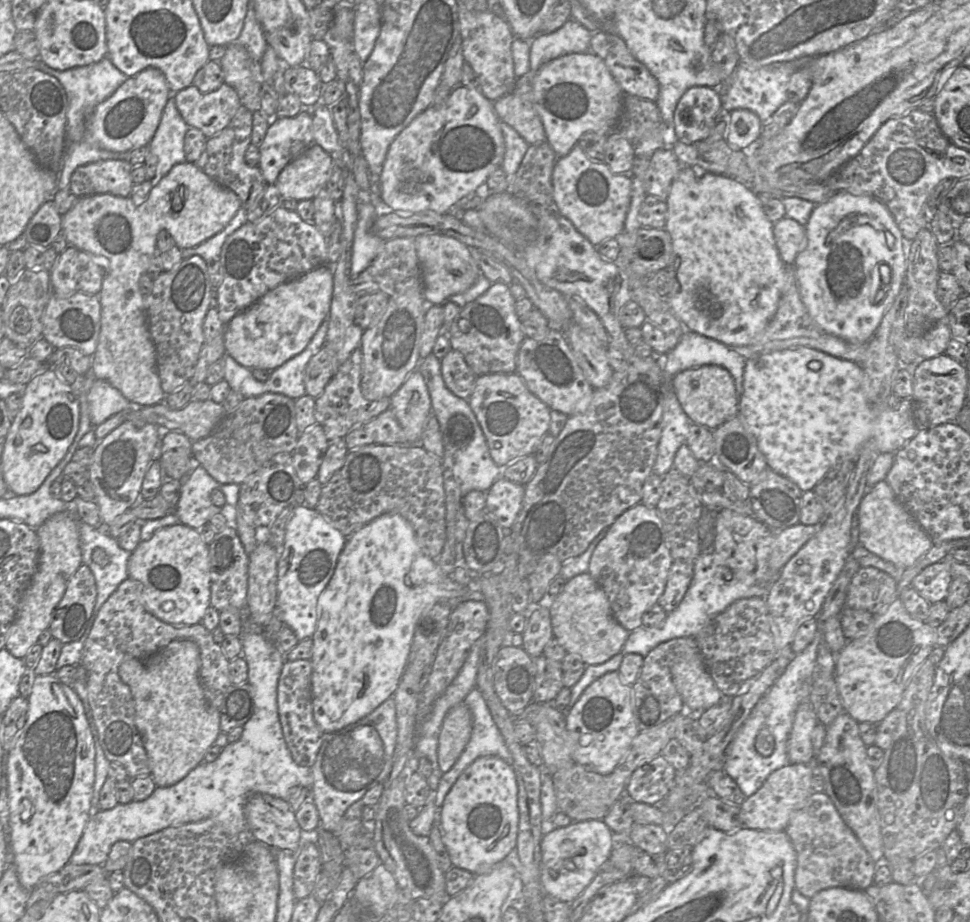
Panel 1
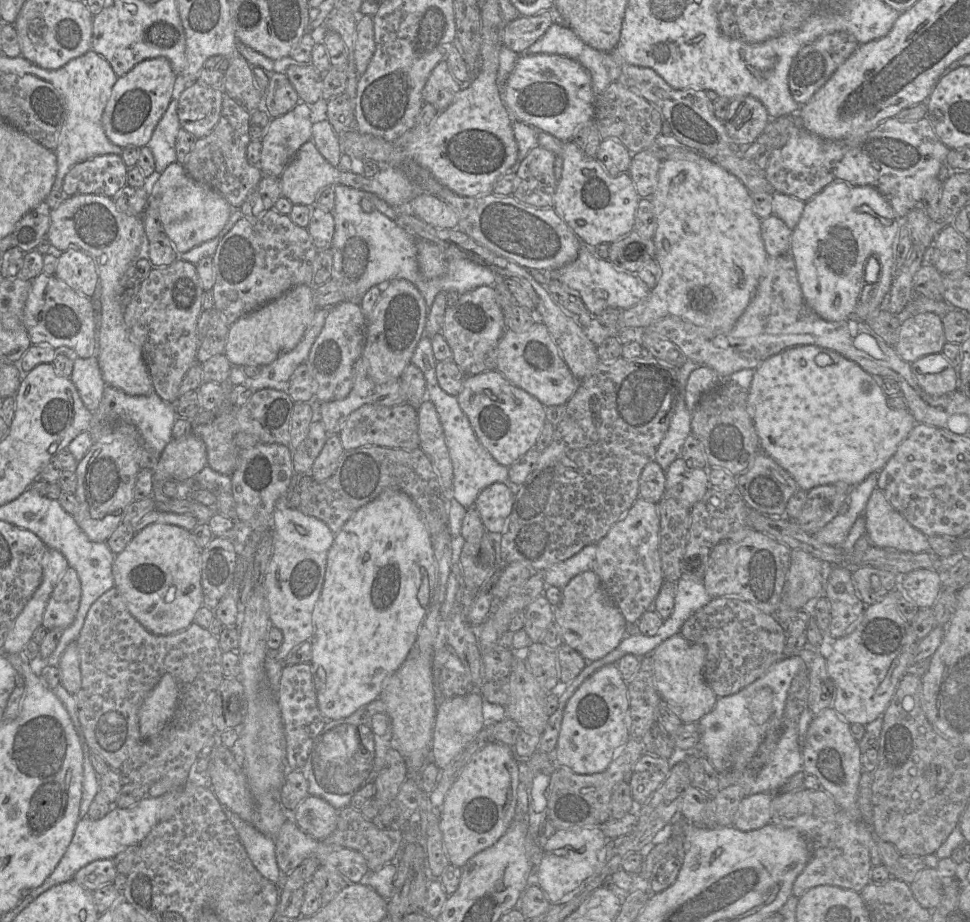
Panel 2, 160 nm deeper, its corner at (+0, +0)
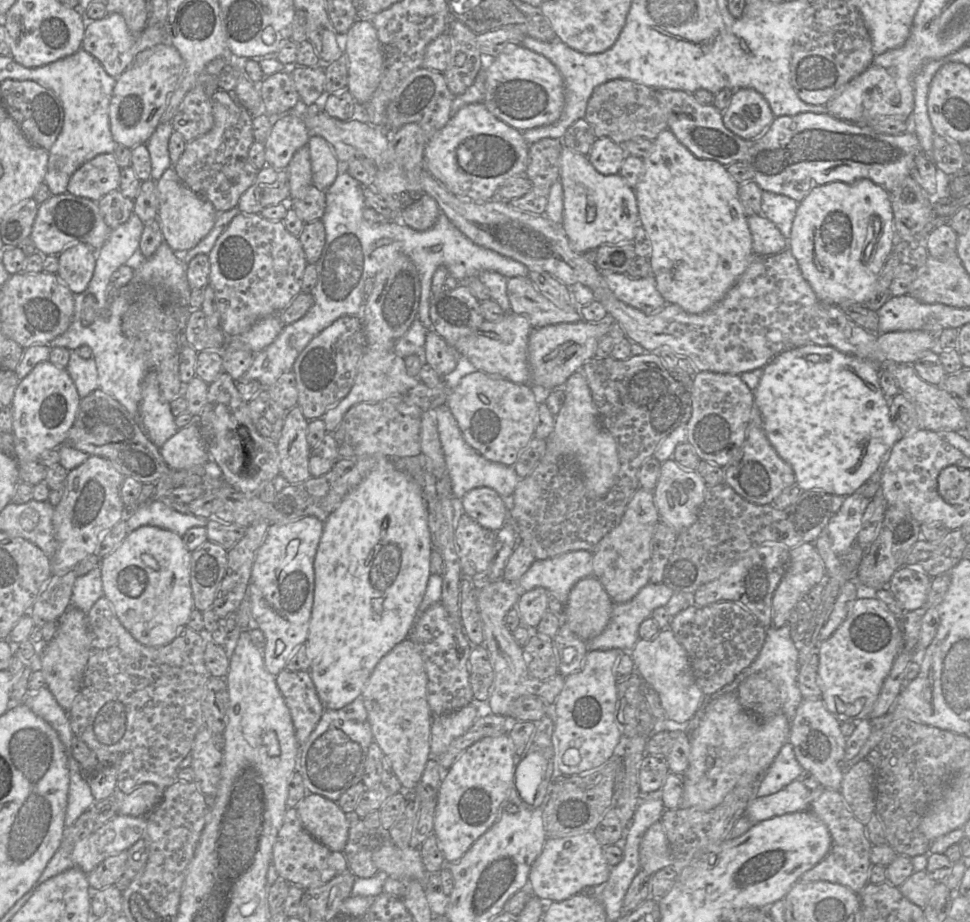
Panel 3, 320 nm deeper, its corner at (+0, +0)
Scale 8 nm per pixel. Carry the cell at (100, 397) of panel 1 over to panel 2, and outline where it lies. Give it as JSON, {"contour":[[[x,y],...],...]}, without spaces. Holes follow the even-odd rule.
{"contour":[[[106,385],[102,402],[117,413],[127,415],[156,454],[160,455],[173,439],[172,428],[178,416],[171,403],[163,401],[155,391],[149,395],[132,396]]]}

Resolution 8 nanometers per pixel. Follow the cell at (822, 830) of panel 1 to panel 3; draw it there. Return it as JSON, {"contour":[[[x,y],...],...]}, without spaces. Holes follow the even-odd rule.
{"contour":[[[822,789],[820,795],[811,803],[809,811],[815,814],[828,828],[831,846],[827,855],[805,872],[799,881],[828,881],[846,886],[859,895],[869,882],[869,872],[872,866],[870,861],[872,844],[868,839],[866,826],[856,819],[839,791]]]}

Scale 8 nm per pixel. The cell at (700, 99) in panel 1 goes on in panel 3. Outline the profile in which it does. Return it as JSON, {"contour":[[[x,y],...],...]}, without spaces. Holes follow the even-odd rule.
{"contour":[[[653,89],[655,97],[667,117],[668,130],[698,159],[715,160],[725,167],[735,162],[748,163],[753,171],[753,181],[762,191],[788,196],[800,203],[809,192],[834,181],[853,184],[860,179],[869,179],[891,192],[907,176],[911,175],[914,158],[922,152],[919,140],[909,129],[898,135],[875,132],[867,125],[856,125],[838,119],[828,113],[805,112],[795,116],[775,117],[767,130],[753,140],[745,140],[727,129],[723,123],[723,111],[712,104],[701,104],[691,93],[669,89]]]}

